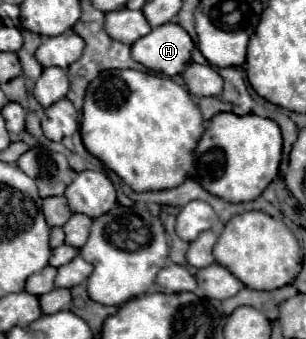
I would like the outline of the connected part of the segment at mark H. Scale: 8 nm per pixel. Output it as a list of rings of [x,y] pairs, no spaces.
[[[164,23],[132,45],[132,59],[172,77],[186,69],[192,49],[190,35],[178,23]]]

